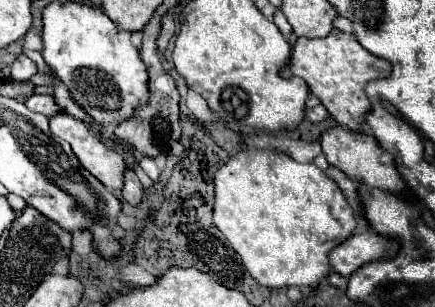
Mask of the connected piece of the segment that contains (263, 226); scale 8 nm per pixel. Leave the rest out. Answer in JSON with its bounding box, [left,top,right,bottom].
[214,146,356,288]

